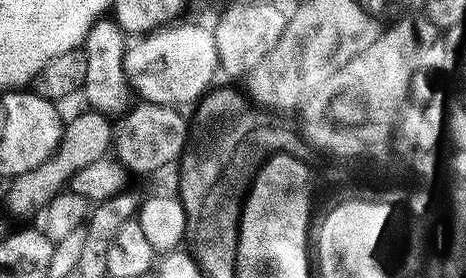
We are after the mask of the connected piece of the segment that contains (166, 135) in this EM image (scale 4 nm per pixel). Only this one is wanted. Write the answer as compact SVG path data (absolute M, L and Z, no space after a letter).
M137 102L137 107L133 106L119 120L118 126L114 131L114 155L118 160L121 168L128 171L160 171L163 167L168 167L177 162L183 155L185 146L188 142L188 132L190 130L189 120L183 119L179 115L175 106L166 103L146 103Z

